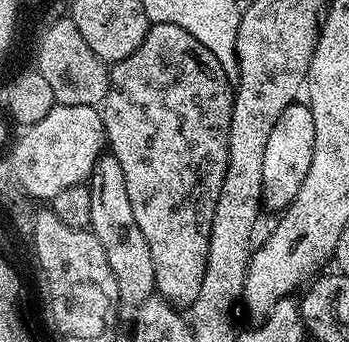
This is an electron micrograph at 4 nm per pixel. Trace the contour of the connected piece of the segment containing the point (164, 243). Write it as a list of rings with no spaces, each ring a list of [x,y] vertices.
[[[172,23],[151,24],[144,35],[144,43],[140,43],[140,47],[136,47],[136,51],[128,55],[128,59],[113,62],[109,70],[108,95],[100,106],[106,132],[106,145],[116,161],[120,163],[120,171],[124,171],[124,183],[128,187],[132,215],[136,215],[136,223],[140,223],[140,231],[144,231],[144,239],[148,239],[148,251],[152,251],[155,290],[172,305],[189,307],[196,299],[196,295],[200,295],[200,286],[204,283],[204,267],[208,267],[208,239],[212,231],[212,211],[216,211],[216,203],[222,194],[224,171],[228,171],[228,131],[232,123],[235,86],[228,79],[224,67],[220,67],[216,55],[212,55],[212,51],[208,51],[208,47],[200,43],[200,39],[188,35],[184,27],[176,27]]]

